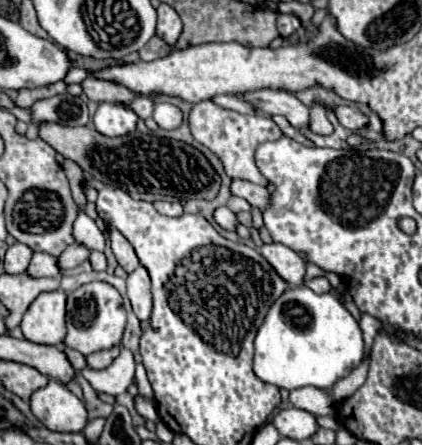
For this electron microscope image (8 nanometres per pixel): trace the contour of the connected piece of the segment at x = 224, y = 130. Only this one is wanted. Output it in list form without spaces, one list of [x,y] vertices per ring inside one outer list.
[[[201,101],[199,105],[193,105],[189,115],[189,127],[193,137],[207,145],[225,165],[225,171],[231,179],[245,179],[257,185],[267,185],[267,179],[259,173],[255,165],[255,149],[263,141],[275,141],[283,133],[277,127],[277,123],[271,117],[257,117],[257,115],[241,115],[237,111],[221,109],[213,101]]]

